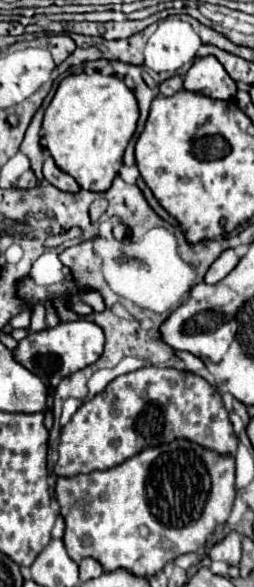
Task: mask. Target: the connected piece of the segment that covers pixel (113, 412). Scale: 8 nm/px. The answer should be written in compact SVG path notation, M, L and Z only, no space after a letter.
M144 367L134 373L126 373L116 377L108 383L108 387L98 393L96 397L82 403L82 407L72 415L72 419L62 427L60 443L58 443L58 463L54 467L56 475L62 477L74 477L80 473L92 473L92 471L104 471L110 467L116 467L124 463L126 459L134 457L136 453L156 447L162 443L170 443L178 437L196 441L198 445L216 451L218 455L236 455L238 439L232 431L232 423L228 419L228 411L222 403L222 397L212 385L188 371L180 369L158 369L158 367Z

